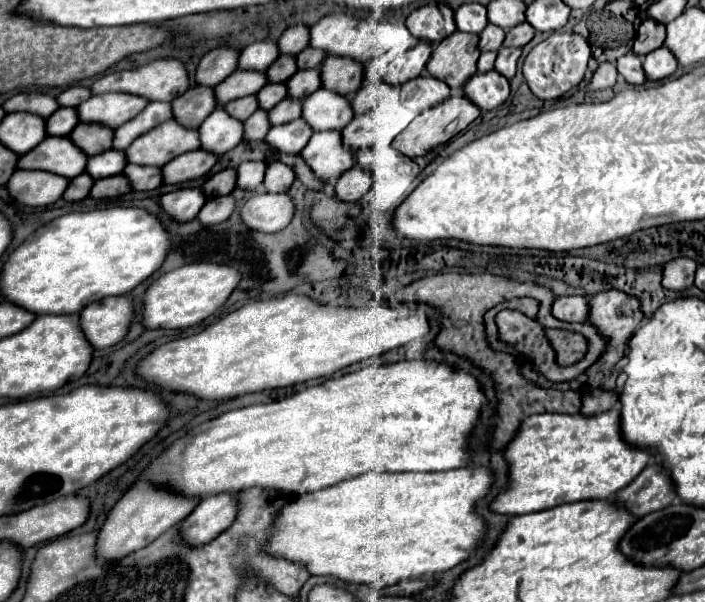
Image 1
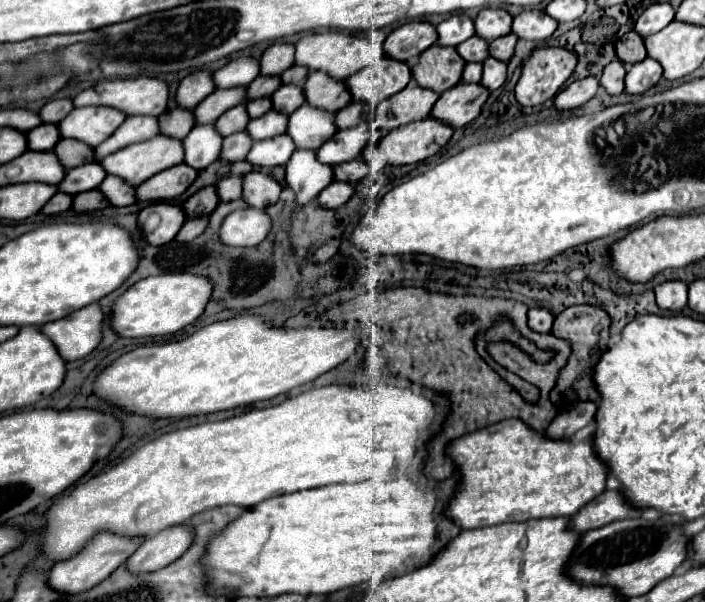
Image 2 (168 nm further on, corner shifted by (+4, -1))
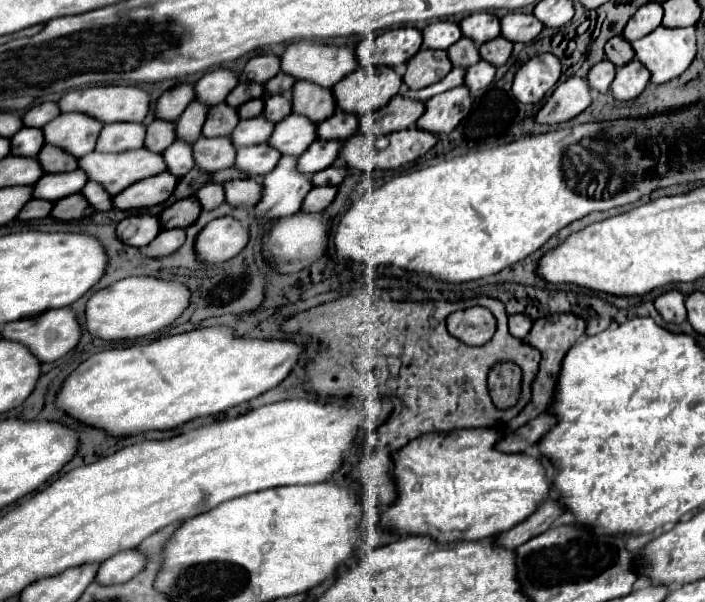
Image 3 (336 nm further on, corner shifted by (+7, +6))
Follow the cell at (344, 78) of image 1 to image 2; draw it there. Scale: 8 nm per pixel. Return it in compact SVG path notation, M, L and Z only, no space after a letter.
M324 72L308 74L308 80L304 84L304 96L310 106L330 114L336 114L338 110L352 102L352 96L346 90L344 82L330 80L330 76L326 76Z

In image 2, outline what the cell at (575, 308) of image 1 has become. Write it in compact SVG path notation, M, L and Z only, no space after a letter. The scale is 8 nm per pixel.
M530 308L528 310L528 328L534 332L542 332L542 334L550 332L552 320L554 320L554 316L544 308Z

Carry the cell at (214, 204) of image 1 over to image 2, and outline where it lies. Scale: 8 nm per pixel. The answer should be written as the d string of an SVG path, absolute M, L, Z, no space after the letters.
M194 218L194 220L186 220L184 226L180 228L180 232L176 234L176 242L182 242L182 244L188 244L192 242L196 236L202 234L202 228L206 228L208 224L208 218Z

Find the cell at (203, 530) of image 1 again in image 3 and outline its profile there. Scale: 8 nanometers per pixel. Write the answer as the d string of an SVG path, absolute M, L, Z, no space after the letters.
M125 549L125 551L121 551L121 553L117 553L111 559L101 563L95 581L101 585L129 581L131 577L135 577L137 573L143 571L145 561L147 561L147 557L141 551Z

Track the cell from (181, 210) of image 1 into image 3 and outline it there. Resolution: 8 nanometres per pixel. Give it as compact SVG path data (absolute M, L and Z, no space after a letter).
M143 213L143 215L131 215L125 219L125 223L129 225L137 225L137 231L133 237L119 237L123 239L127 245L133 245L133 247L145 247L149 245L159 233L161 233L161 219L157 215L151 215L151 213Z

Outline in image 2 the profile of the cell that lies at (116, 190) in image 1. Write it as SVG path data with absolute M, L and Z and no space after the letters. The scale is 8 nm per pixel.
M100 190L84 192L82 196L72 198L72 210L74 212L92 212L92 210L102 210L106 206L108 206L108 200L102 196Z

